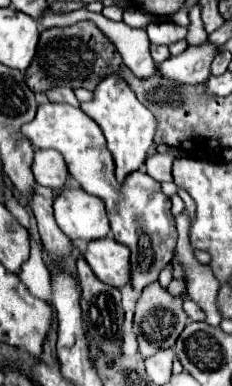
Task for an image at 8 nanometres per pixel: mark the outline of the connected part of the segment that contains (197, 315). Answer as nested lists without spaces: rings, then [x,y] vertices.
[[[190,298],[184,302],[184,310],[186,310],[186,314],[188,314],[188,318],[190,318],[190,320],[194,320],[194,322],[204,320],[204,312],[202,312],[202,310],[200,310],[200,306],[198,306],[196,302],[192,302]]]

